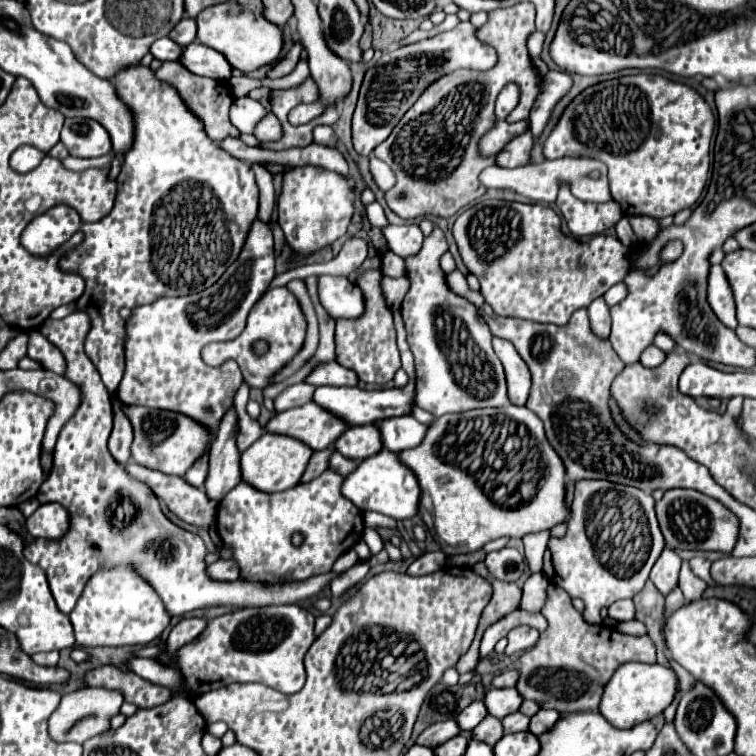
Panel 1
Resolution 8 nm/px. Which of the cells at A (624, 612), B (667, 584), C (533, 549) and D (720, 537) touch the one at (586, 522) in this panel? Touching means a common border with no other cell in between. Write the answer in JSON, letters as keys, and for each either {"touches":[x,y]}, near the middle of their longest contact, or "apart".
{"A":{"touches":[619,599]},"B":{"touches":[655,561]},"C":{"touches":[544,554]},"D":{"touches":[660,529]}}

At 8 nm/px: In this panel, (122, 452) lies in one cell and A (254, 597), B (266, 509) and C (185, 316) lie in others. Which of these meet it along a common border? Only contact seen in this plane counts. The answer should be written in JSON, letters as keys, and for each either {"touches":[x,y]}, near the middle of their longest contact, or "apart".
{"A":{"touches":[109,436]},"B":"apart","C":{"touches":[120,402]}}

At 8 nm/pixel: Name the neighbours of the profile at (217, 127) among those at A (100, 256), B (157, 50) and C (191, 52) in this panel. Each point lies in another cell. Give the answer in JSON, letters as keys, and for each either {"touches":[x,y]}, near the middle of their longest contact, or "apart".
{"A":{"touches":[186,107]},"B":{"touches":[170,60]},"C":{"touches":[200,75]}}

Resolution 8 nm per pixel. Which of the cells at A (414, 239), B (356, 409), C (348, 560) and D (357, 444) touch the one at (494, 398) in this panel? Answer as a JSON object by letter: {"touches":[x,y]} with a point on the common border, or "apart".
{"A":{"touches":[418,252]},"B":{"touches":[414,391]},"C":"apart","D":"apart"}

